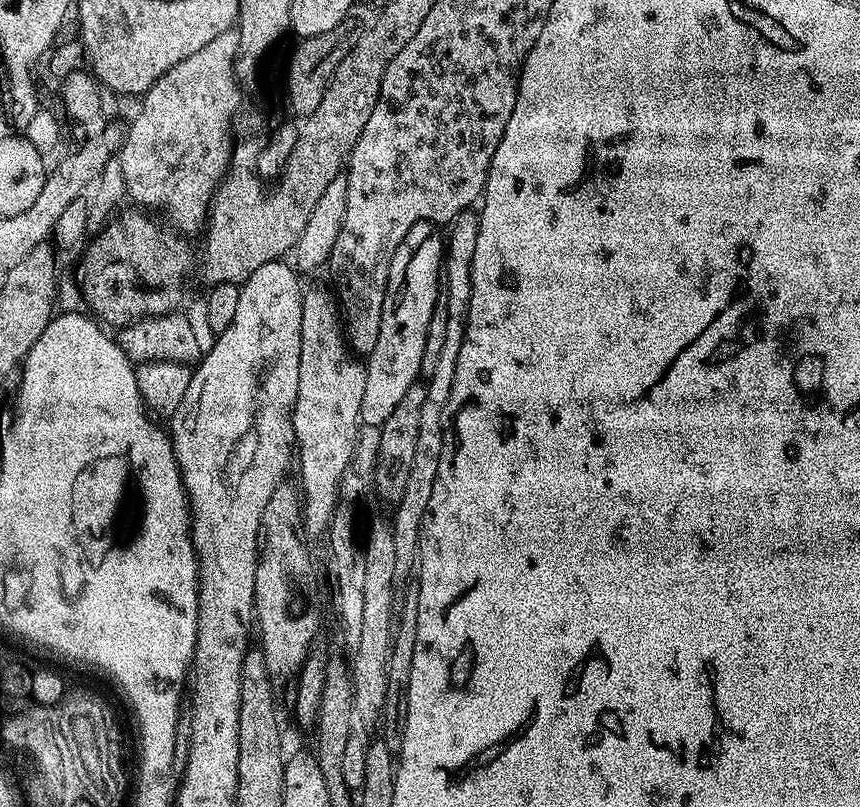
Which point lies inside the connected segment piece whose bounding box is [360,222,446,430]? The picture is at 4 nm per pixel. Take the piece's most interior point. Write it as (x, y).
(415, 285)

